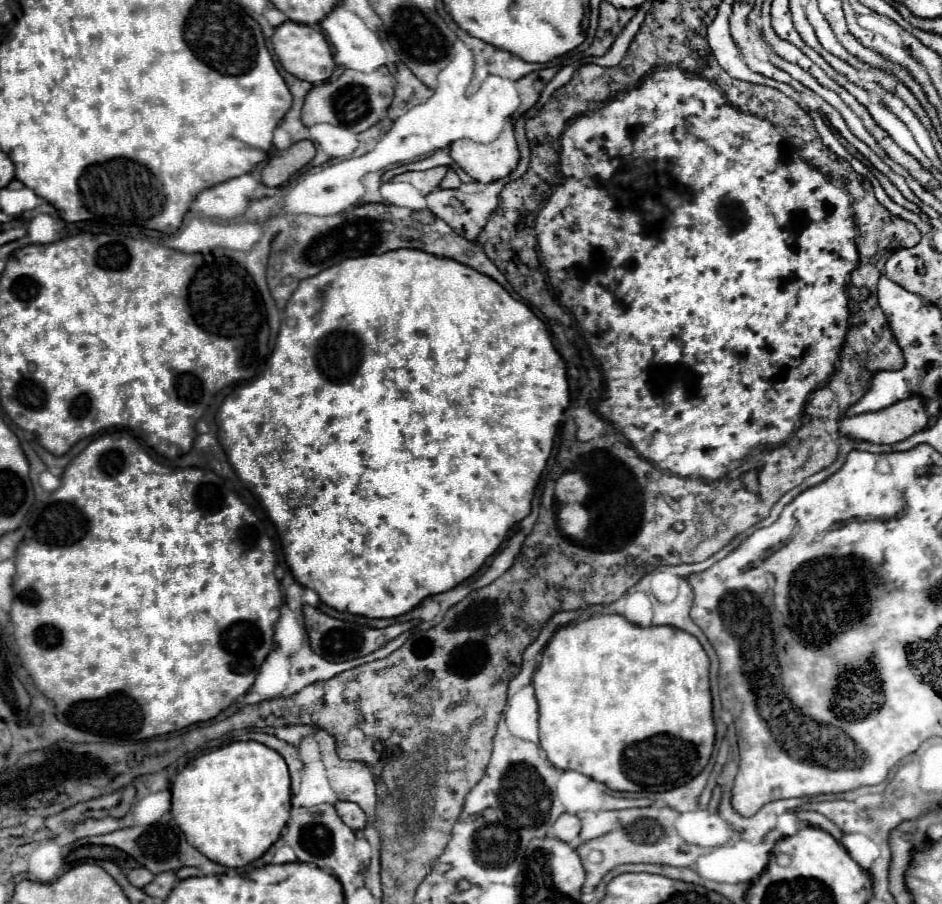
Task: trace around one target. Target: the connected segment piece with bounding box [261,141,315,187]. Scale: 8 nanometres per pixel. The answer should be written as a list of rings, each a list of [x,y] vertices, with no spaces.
[[[297,141],[289,149],[277,151],[261,173],[263,185],[267,187],[285,185],[289,177],[295,175],[299,169],[303,169],[313,157],[315,157],[315,147],[311,141]]]

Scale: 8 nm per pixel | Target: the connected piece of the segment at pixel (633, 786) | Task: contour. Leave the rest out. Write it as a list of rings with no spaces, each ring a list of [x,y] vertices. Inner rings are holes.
[[[599,615],[587,621],[579,621],[577,625],[563,625],[557,627],[549,643],[541,653],[539,669],[531,681],[535,689],[535,697],[539,703],[539,741],[541,749],[547,753],[547,759],[557,769],[571,769],[591,779],[605,783],[613,791],[667,791],[679,785],[685,785],[695,775],[703,771],[707,765],[713,741],[715,741],[715,723],[711,711],[711,691],[709,691],[709,659],[701,647],[701,643],[675,627],[639,627],[629,623],[623,615]]]

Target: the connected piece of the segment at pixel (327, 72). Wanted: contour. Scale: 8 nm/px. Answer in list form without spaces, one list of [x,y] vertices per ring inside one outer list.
[[[285,21],[275,29],[271,41],[273,41],[275,55],[277,55],[279,63],[283,65],[283,69],[289,71],[291,75],[295,75],[297,79],[317,83],[317,81],[325,81],[325,79],[331,77],[331,71],[335,69],[335,63],[333,63],[329,43],[325,41],[319,27],[309,27],[309,25],[299,25],[299,23],[293,23],[293,21]]]

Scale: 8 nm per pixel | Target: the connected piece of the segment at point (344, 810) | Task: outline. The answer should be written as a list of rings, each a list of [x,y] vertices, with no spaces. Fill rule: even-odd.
[[[337,801],[335,807],[337,807],[337,813],[341,815],[341,819],[343,819],[343,823],[345,823],[347,827],[351,827],[353,831],[365,829],[365,825],[367,825],[367,815],[363,813],[363,809],[361,809],[357,803]]]

